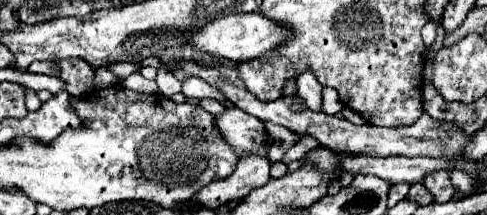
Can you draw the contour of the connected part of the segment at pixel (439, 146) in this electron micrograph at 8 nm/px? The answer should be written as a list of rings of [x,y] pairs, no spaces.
[[[171,58],[171,62],[173,62],[173,76],[179,82],[185,82],[187,78],[197,76],[197,78],[205,80],[207,84],[215,86],[237,108],[243,108],[245,112],[253,114],[255,118],[259,118],[263,122],[269,120],[273,124],[281,124],[299,136],[305,136],[305,134],[313,136],[319,140],[321,146],[327,146],[331,150],[345,148],[345,150],[361,152],[361,150],[371,148],[373,156],[409,156],[411,158],[411,156],[439,156],[439,154],[443,154],[443,158],[459,158],[459,150],[463,148],[463,142],[467,142],[467,138],[463,138],[463,134],[459,134],[459,130],[455,130],[455,126],[443,126],[443,122],[431,120],[425,112],[415,124],[403,126],[403,128],[379,128],[379,126],[371,126],[371,124],[355,126],[355,124],[347,122],[345,118],[337,118],[337,116],[309,110],[305,106],[303,98],[299,98],[299,96],[285,96],[285,98],[279,98],[273,102],[263,102],[263,100],[255,98],[247,88],[235,86],[227,78],[223,78],[221,72],[213,64],[197,64],[197,62],[185,60],[185,58]]]

